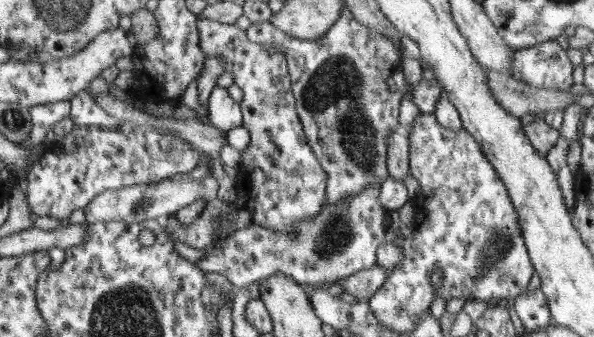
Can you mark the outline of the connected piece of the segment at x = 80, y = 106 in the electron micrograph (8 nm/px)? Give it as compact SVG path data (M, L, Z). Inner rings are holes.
M90 90L77 93L70 99L70 103L69 117L75 126L99 126L117 130L117 126L121 124L121 121L116 120L107 111L103 111L103 107L95 103L95 97Z

